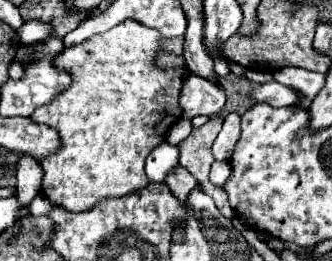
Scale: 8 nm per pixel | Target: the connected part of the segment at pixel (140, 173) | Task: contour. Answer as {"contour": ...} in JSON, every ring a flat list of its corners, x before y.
{"contour":[[131,18,103,34,95,34,81,44,65,48,53,58,55,66,71,74,71,86,61,92,53,102,37,108,31,116,33,122,47,124,59,132,61,148,45,158,35,158,43,168,41,192,55,206,69,212,87,212,105,198,119,198,143,190,151,180,145,174,145,158,153,148,167,140,169,128,181,118,179,94,189,76,187,64,159,68,159,52,183,58,183,36,163,38,157,30,147,28]]}

